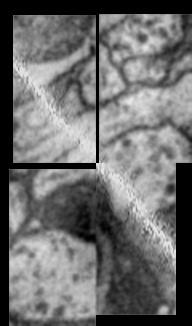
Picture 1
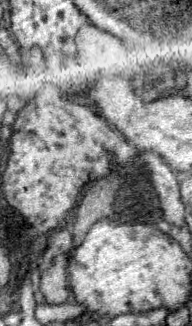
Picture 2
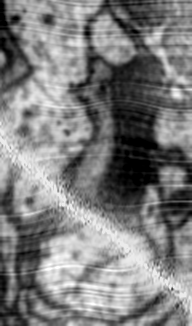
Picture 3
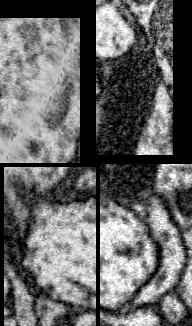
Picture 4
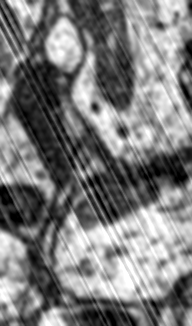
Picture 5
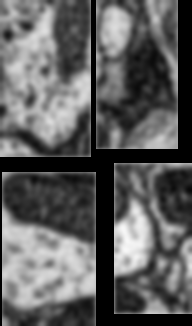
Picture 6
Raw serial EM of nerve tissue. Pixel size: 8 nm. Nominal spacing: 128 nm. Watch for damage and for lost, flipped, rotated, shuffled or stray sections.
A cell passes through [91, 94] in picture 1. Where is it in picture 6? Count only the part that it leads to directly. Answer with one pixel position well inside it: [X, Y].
[114, 28]

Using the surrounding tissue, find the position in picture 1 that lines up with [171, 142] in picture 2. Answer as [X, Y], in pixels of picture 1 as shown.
[38, 152]

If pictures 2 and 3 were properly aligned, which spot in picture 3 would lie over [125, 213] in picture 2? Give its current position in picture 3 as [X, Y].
[111, 212]

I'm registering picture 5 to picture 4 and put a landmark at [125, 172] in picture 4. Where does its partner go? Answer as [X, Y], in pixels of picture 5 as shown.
[70, 180]

